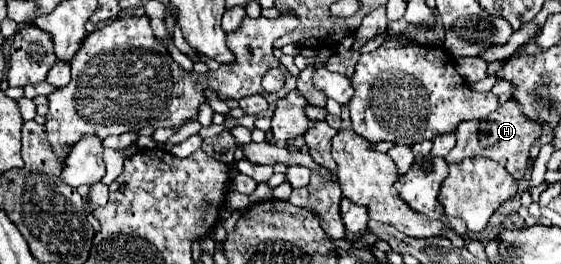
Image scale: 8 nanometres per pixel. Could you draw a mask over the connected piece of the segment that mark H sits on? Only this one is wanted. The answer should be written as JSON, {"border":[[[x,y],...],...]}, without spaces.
{"border":[[[509,98],[495,112],[491,112],[491,116],[483,120],[461,122],[455,130],[457,144],[445,160],[447,164],[457,164],[469,156],[485,156],[499,162],[516,180],[523,179],[527,172],[529,150],[539,140],[541,132],[541,124],[535,124],[535,120],[527,120],[527,116],[519,112],[519,104],[515,104],[515,98]]]}

